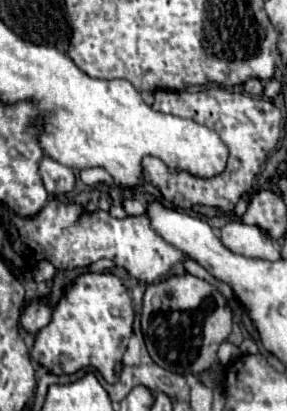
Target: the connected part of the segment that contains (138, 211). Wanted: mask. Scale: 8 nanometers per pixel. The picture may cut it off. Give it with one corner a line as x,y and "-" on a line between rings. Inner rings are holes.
125,198
123,200
123,207
127,215
131,216
145,215
147,211
146,204
133,198

